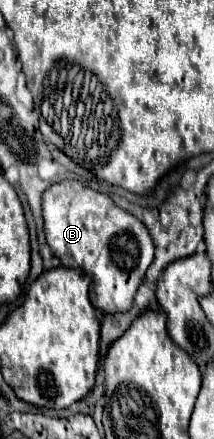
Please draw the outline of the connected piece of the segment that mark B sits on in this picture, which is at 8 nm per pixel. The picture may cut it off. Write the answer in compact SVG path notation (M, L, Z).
M62 180L58 184L52 184L44 192L42 202L42 216L44 216L44 232L48 246L52 252L62 260L68 268L82 268L84 272L92 274L92 304L94 308L102 312L128 312L134 304L134 296L138 286L142 284L142 278L152 264L154 258L154 244L148 234L148 228L130 212L116 206L106 194L94 192L92 188L86 188L78 180Z

